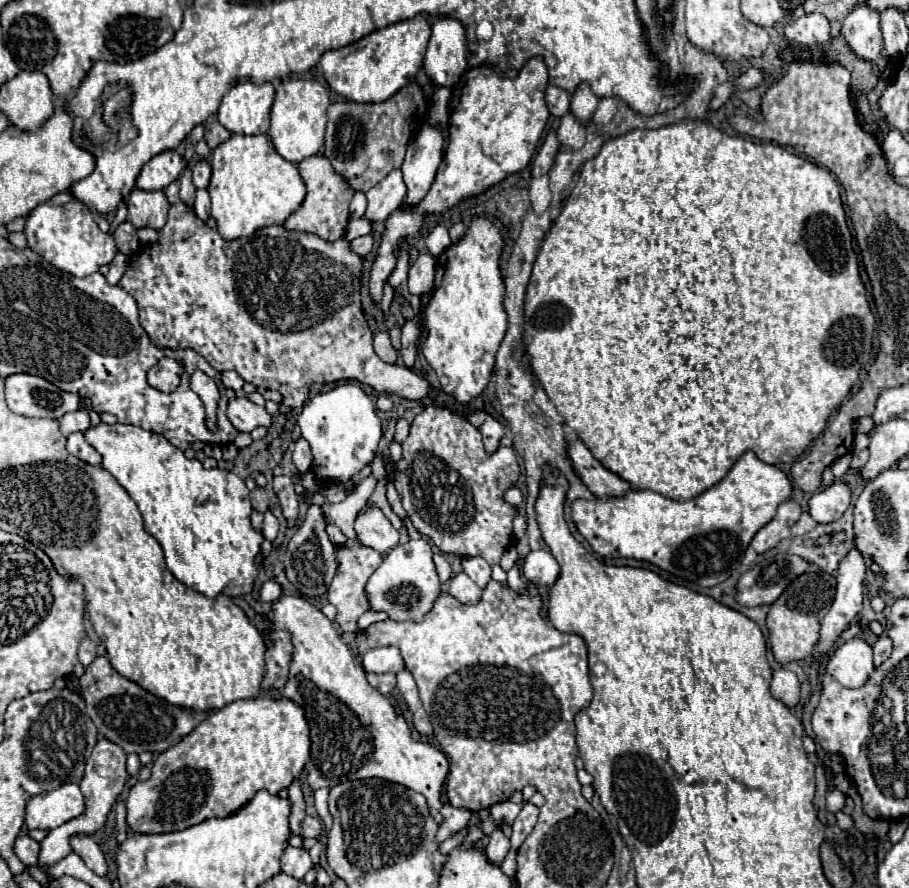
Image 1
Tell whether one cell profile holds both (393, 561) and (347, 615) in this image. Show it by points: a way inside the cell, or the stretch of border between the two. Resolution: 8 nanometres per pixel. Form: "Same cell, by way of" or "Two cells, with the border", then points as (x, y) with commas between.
Two cells, with the border (369, 611), (369, 599), (365, 595), (365, 585), (370, 576), (378, 569), (378, 566), (381, 566), (383, 557)

